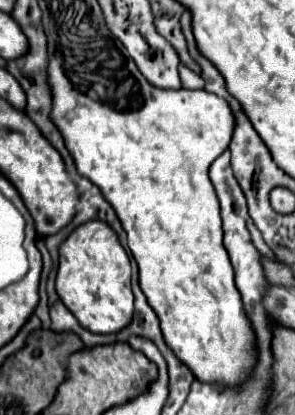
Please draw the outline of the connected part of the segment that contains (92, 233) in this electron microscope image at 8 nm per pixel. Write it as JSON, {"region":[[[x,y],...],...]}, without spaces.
{"region":[[[85,222],[77,226],[59,246],[61,268],[57,268],[55,290],[79,324],[95,334],[109,334],[125,328],[133,318],[131,262],[117,234],[105,222]]]}

